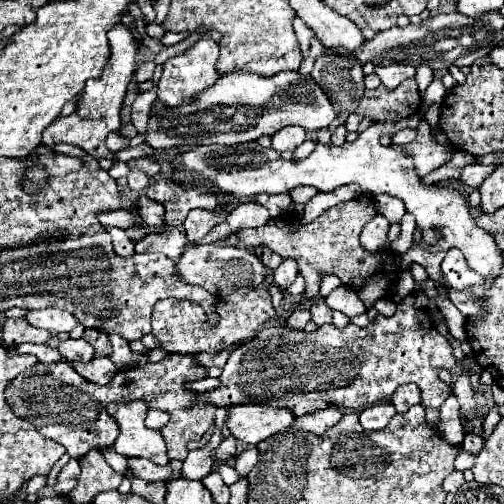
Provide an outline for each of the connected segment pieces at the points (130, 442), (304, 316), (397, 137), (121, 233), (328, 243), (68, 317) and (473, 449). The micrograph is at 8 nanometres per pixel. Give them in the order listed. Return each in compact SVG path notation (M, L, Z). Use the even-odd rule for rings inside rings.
M143 400L133 402L111 402L107 404L109 416L119 424L119 436L115 450L129 458L147 458L159 466L167 466L167 448L159 430L145 426L147 404Z
M295 310L295 312L291 314L291 318L287 320L287 326L289 326L289 328L299 328L299 330L303 330L309 320L311 320L309 310Z
M405 128L400 130L392 136L392 143L394 144L408 144L415 140L415 130L413 128Z
M107 228L107 232L113 238L113 248L121 258L131 258L135 254L135 244L127 238L125 230L121 228Z
M359 196L351 202L337 204L329 210L325 210L317 220L311 224L299 226L297 232L293 232L293 220L285 220L285 228L279 228L273 220L265 224L263 228L245 228L239 232L239 240L247 248L257 248L257 246L269 246L275 254L281 258L293 258L299 264L299 272L305 278L305 298L315 298L319 294L319 286L325 274L335 274L343 286L353 286L359 288L359 298L363 300L365 308L371 310L377 300L389 298L395 286L395 280L399 276L399 268L395 262L395 254L391 252L391 286L389 286L389 252L379 250L379 252L367 252L361 242L361 230L363 226L375 216L375 202L367 196Z
M43 308L43 310L29 310L27 312L27 322L37 326L37 328L45 328L53 334L57 332L71 332L79 322L75 320L73 314L59 310L59 308Z
M465 436L465 442L463 442L463 450L469 452L469 454L479 454L483 450L483 438L481 436Z

